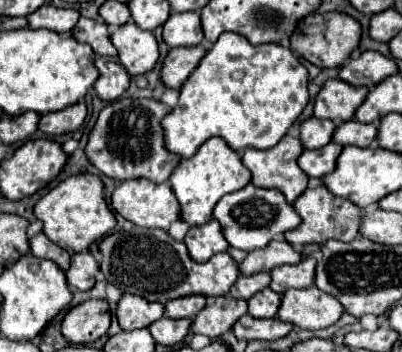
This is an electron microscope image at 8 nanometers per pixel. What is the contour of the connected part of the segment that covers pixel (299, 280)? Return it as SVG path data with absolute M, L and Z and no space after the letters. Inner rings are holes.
M304 258L300 264L294 266L278 266L272 270L270 288L278 294L284 294L290 288L308 288L314 284L314 266L316 258Z

